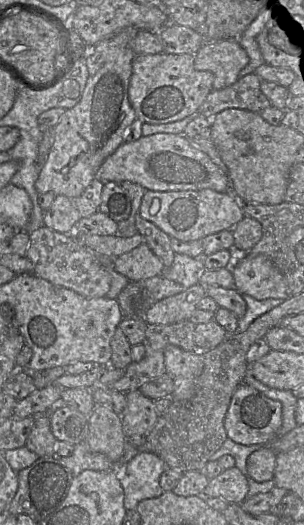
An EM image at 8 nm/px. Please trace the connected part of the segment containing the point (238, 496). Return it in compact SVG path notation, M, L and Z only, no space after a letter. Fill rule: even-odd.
M234 466L210 479L203 495L223 499L229 504L241 504L247 498L248 491L249 484L246 477Z

